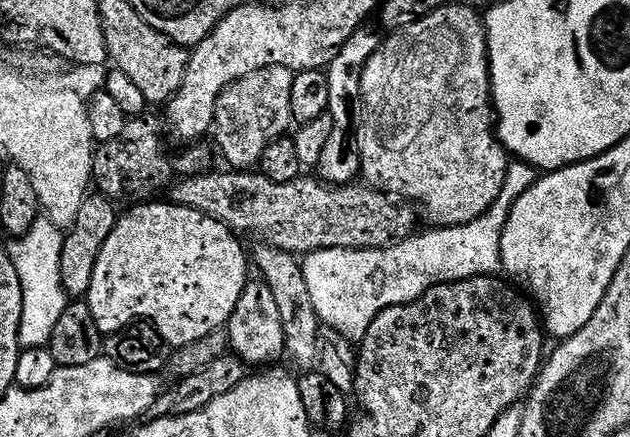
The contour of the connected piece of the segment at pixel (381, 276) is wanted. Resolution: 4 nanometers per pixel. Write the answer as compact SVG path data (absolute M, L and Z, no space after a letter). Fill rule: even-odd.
M515 160L510 163L507 171L505 192L499 195L499 199L480 218L474 218L472 222L464 222L461 226L427 228L431 230L425 231L424 234L415 234L412 238L404 237L386 249L312 250L301 262L305 284L308 285L311 297L311 309L316 312L324 327L327 325L343 341L357 346L362 343L363 338L368 334L371 322L382 310L415 302L429 287L438 286L441 282L479 280L487 276L483 274L491 274L495 269L498 271L503 265L501 256L503 225L507 222L513 200L531 189L536 181L536 167Z

